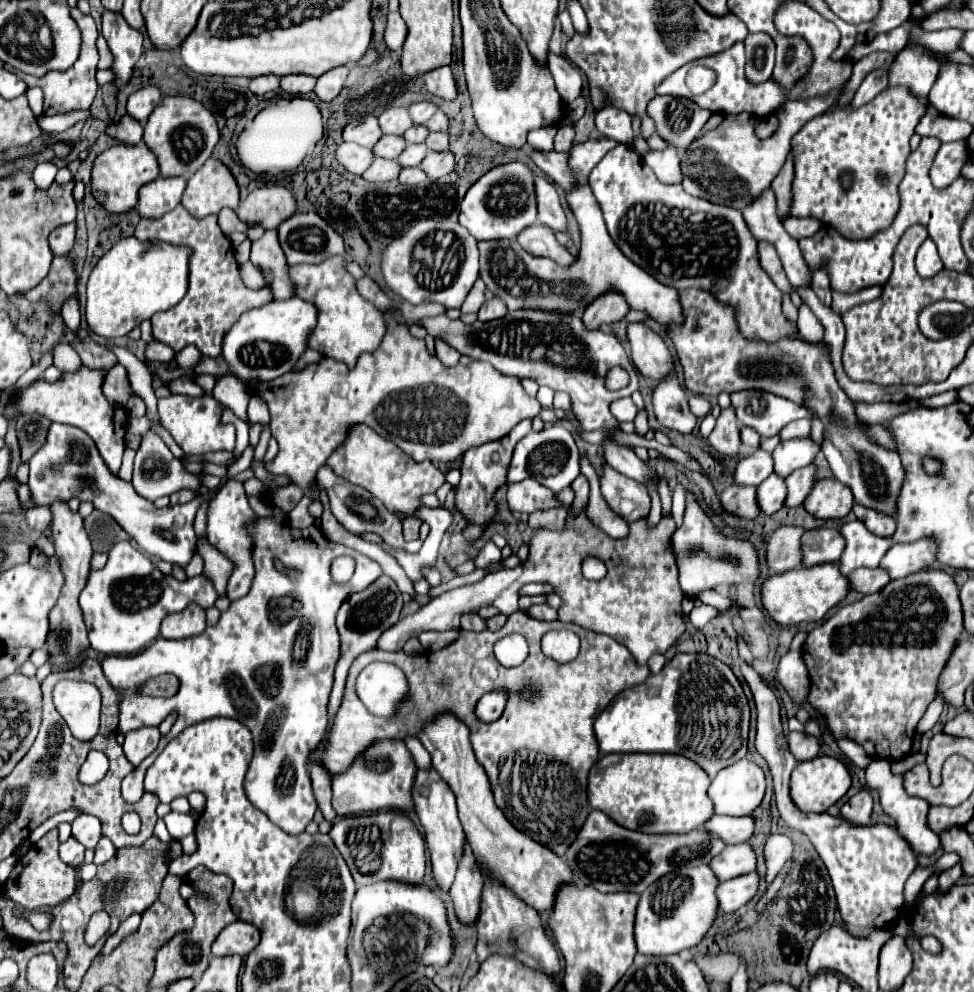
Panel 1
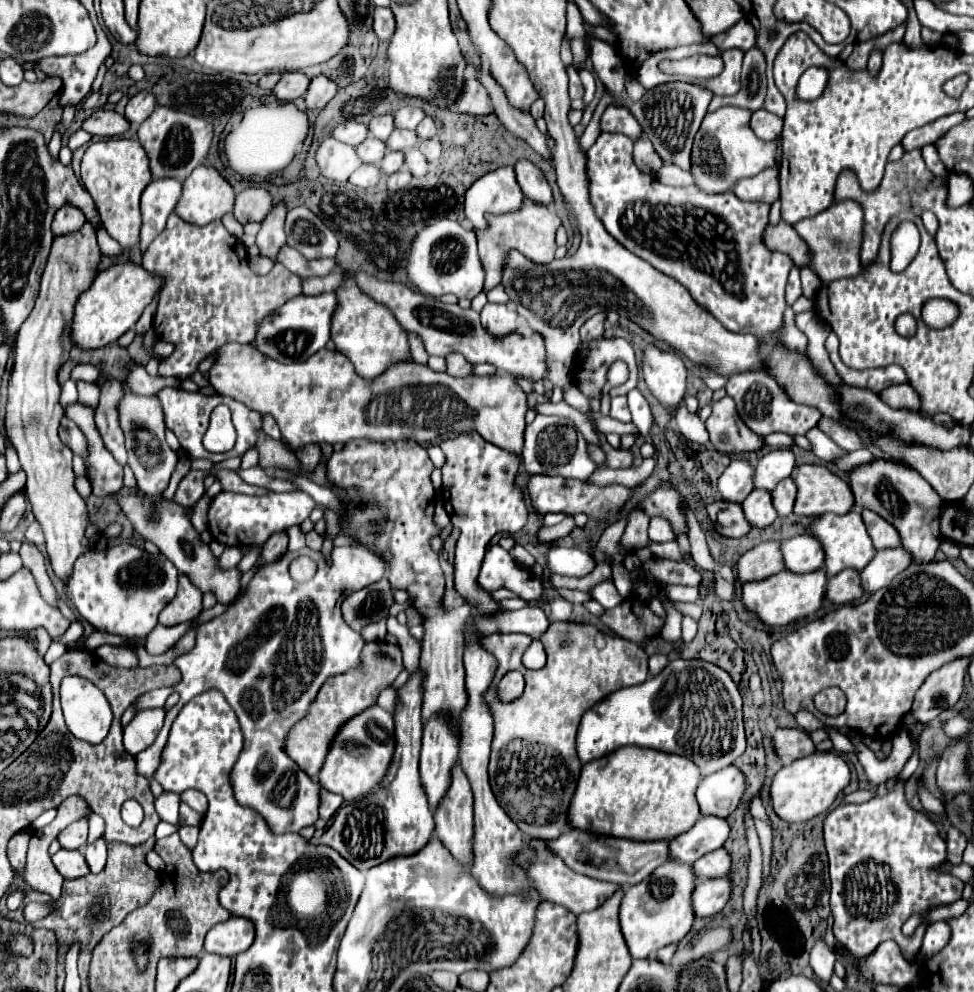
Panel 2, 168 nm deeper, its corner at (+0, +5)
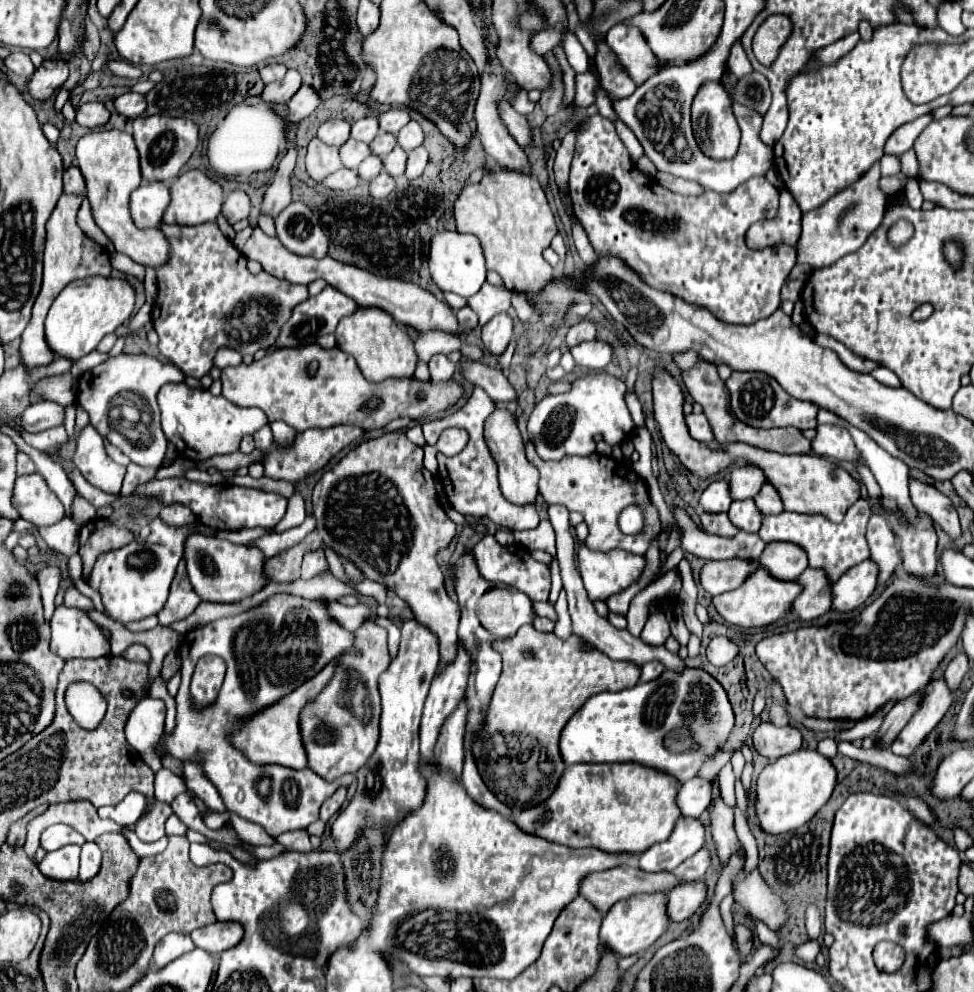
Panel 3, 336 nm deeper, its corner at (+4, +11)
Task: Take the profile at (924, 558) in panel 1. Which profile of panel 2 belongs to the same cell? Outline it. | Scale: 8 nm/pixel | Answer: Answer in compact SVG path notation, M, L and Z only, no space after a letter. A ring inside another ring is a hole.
M903 547L877 551L871 563L861 571L863 593L871 595L877 589L887 587L893 581L893 577L903 569L907 569L909 565L911 565L911 559L907 559L907 553L903 553Z

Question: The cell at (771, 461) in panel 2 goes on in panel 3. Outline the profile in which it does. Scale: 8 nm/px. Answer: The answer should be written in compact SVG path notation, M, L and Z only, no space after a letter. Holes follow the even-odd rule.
M751 463L735 467L729 477L731 497L733 499L749 499L759 493L759 487L763 487L763 471L759 467L751 467Z

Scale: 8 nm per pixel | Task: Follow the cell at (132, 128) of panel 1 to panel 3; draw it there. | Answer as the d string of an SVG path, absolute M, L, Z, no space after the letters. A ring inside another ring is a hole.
M101 101L83 103L75 111L77 111L77 123L83 127L89 127L89 129L103 127L111 117L111 113L107 111L107 107Z

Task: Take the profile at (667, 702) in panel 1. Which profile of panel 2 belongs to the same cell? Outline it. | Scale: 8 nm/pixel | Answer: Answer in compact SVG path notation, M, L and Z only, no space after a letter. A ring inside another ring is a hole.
M671 661L659 675L643 685L625 687L593 705L577 731L577 755L581 763L601 759L619 747L641 745L667 753L689 755L707 777L731 765L745 751L741 695L733 679L707 661Z

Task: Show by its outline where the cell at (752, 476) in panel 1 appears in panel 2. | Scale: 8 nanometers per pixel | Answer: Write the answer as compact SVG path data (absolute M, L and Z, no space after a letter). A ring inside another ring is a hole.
M733 461L725 473L719 477L717 493L721 501L727 503L743 503L743 499L753 491L751 481L751 463Z

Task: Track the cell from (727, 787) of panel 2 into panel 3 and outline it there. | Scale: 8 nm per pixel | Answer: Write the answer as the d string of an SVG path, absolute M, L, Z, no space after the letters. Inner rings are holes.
M689 779L679 787L677 805L685 817L701 817L711 805L711 781L709 779Z

